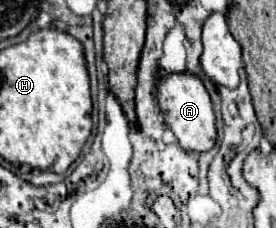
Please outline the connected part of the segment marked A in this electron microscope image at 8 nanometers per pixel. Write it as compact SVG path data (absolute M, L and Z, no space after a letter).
M173 72L173 74L161 74L155 82L155 98L161 108L161 114L165 118L165 126L173 130L177 140L185 150L191 152L205 152L211 150L215 144L215 114L211 106L211 98L203 86L203 82L191 74L191 72Z

